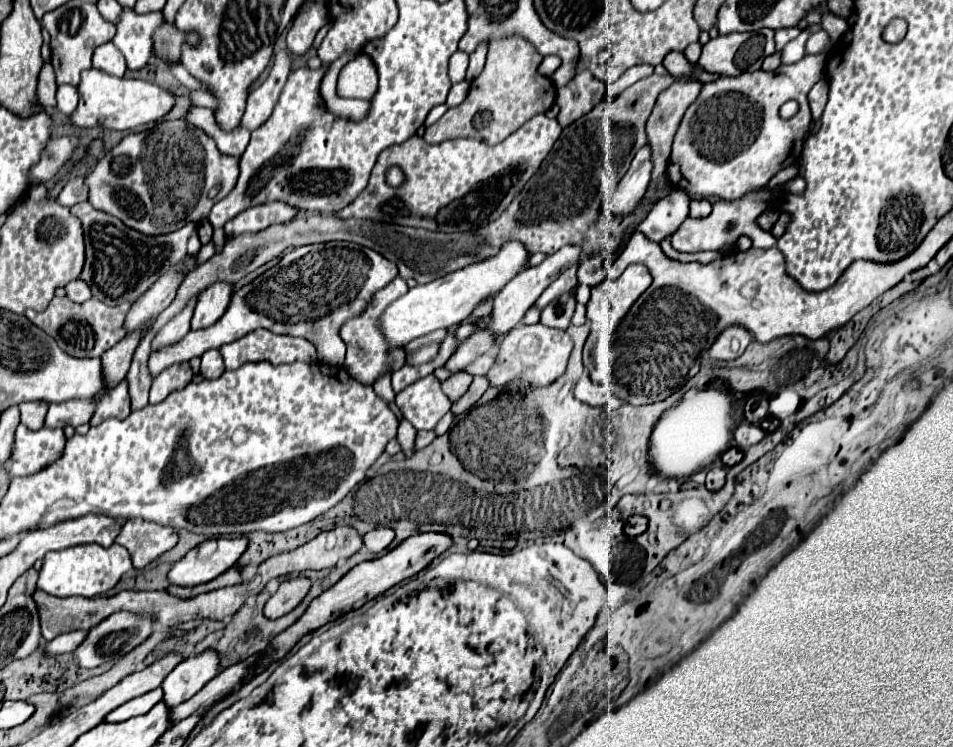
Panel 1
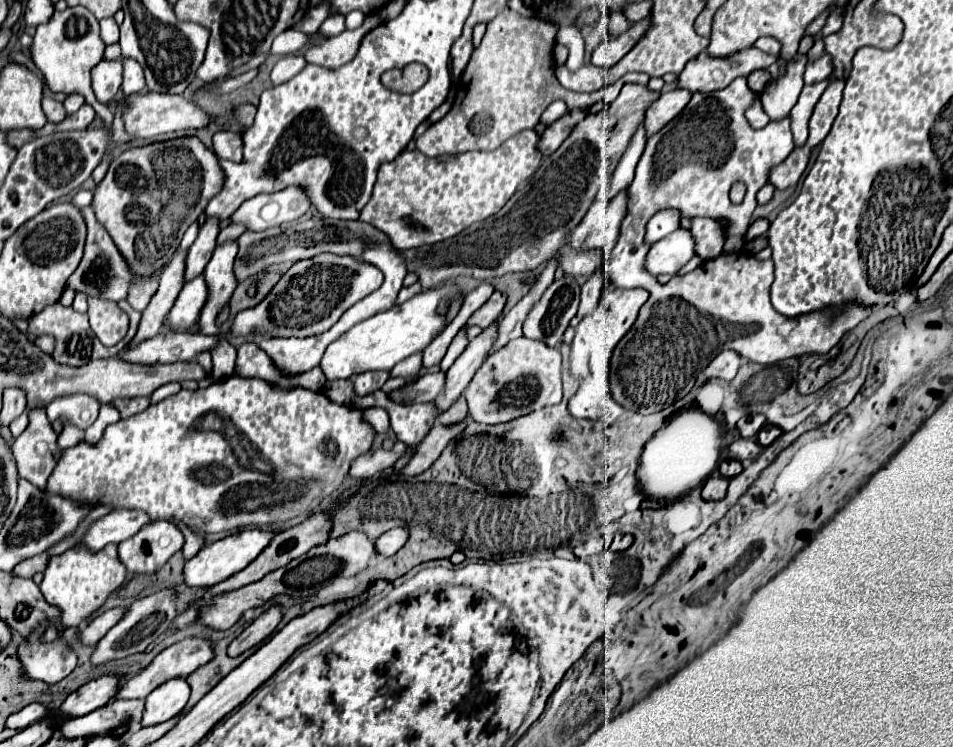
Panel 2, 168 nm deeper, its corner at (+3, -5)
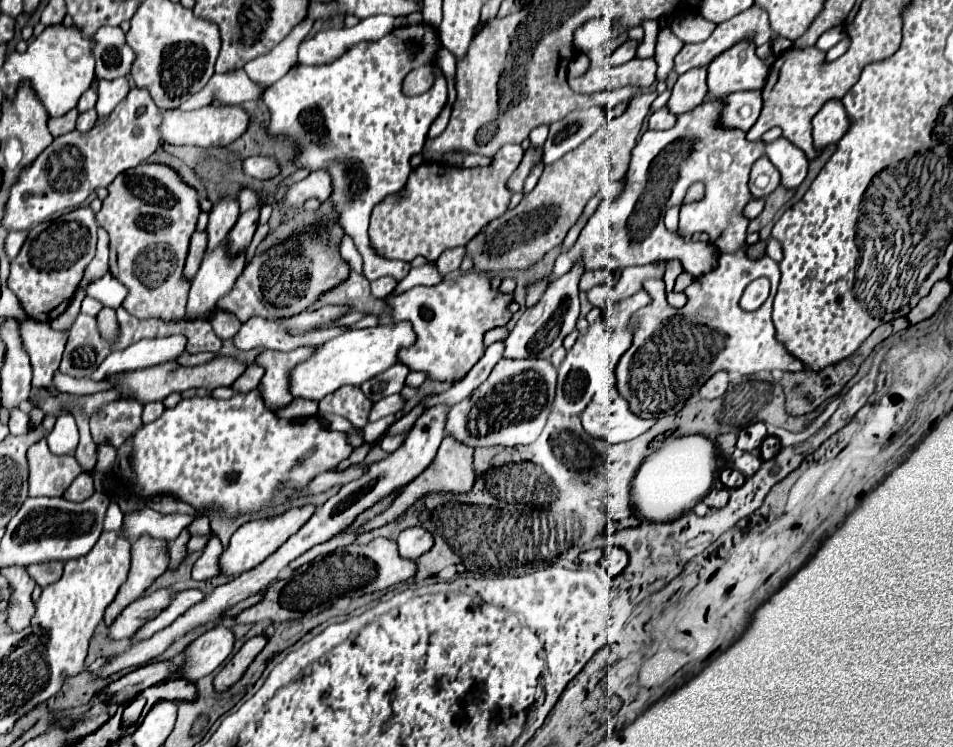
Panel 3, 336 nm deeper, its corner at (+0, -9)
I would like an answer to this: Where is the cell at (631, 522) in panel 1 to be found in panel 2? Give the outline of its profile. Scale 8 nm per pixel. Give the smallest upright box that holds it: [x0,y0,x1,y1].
[609,533,633,551]

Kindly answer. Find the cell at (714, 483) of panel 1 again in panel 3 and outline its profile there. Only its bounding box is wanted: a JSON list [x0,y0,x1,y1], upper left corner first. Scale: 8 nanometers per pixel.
[704,485,728,509]

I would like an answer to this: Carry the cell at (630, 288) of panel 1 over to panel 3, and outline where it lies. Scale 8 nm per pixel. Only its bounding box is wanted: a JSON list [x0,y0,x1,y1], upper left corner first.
[556,289,650,415]

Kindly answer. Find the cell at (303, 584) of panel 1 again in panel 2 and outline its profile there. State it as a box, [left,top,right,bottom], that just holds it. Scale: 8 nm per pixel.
[227,607,281,657]

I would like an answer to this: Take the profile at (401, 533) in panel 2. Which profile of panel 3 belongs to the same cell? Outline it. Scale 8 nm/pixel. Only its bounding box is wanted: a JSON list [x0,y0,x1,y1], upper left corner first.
[396,527,432,561]

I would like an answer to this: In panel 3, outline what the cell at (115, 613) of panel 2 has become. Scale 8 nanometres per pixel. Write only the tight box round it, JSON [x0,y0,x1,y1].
[110,589,172,639]

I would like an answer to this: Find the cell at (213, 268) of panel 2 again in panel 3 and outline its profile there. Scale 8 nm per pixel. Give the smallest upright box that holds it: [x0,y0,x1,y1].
[228,209,258,255]

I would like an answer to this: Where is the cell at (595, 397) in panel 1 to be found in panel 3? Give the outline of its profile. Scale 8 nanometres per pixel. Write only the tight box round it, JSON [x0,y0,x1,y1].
[582,393,652,443]

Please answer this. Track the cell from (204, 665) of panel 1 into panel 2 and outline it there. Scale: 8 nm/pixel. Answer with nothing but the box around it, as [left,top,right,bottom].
[141,679,189,727]

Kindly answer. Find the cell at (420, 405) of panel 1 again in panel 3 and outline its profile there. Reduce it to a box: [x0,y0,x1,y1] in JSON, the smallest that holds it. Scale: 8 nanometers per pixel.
[320,385,372,427]

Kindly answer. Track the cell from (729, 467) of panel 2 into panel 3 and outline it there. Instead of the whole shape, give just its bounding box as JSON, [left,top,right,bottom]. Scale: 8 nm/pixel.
[720,467,746,487]

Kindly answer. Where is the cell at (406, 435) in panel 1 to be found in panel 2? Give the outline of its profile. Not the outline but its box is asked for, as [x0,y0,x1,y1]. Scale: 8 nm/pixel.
[363,407,390,433]

